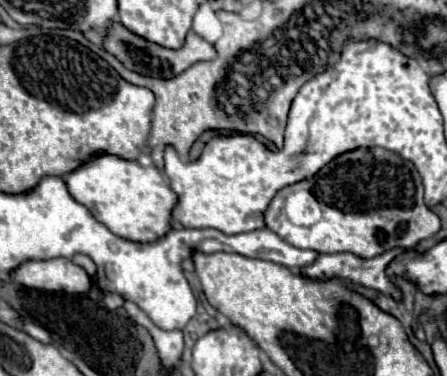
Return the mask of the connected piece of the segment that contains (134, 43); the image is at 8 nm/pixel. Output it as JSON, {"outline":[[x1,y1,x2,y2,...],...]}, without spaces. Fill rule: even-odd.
{"outline":[[112,21,110,27,106,29,106,37,102,41,104,49,110,51,110,55,114,55,126,69,130,71,136,71,136,73,142,73,142,75,148,75,148,77,174,77,178,73,182,73,184,69,188,69,190,65,198,63,198,61,210,61,216,57,216,49,204,41,202,37,198,37,196,33,188,33,186,35,186,43,180,47,180,49,166,49,162,45,156,45,156,43,150,43,138,35,134,35,132,31,126,31,126,27,122,27,120,21]]}

